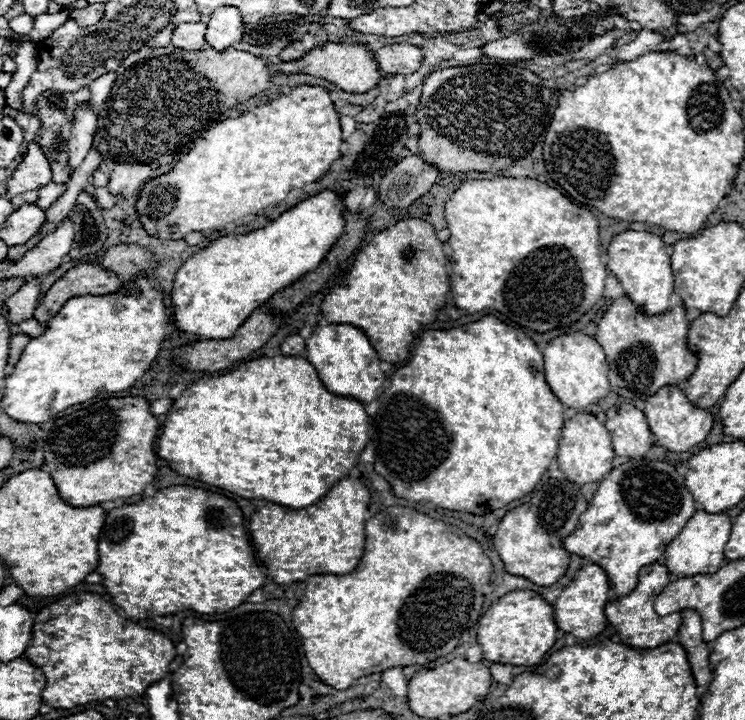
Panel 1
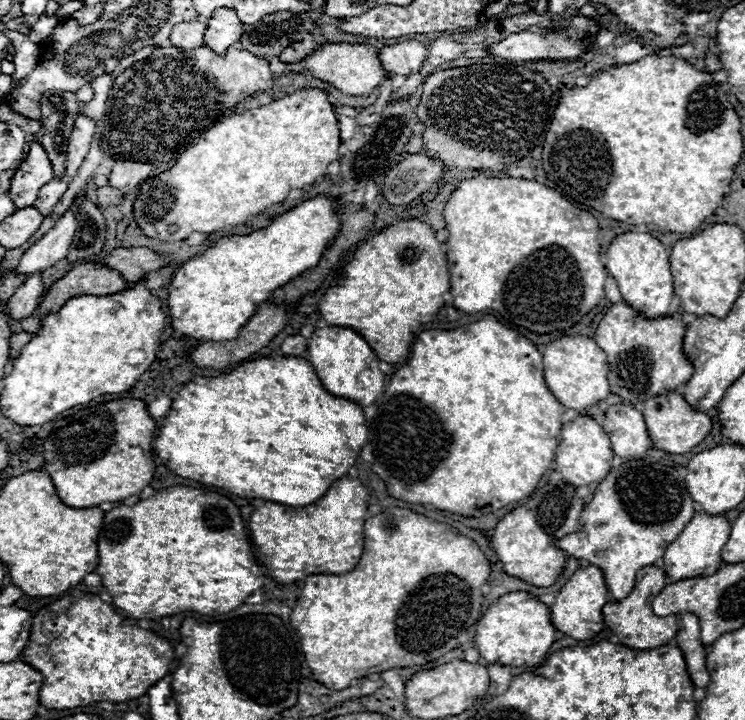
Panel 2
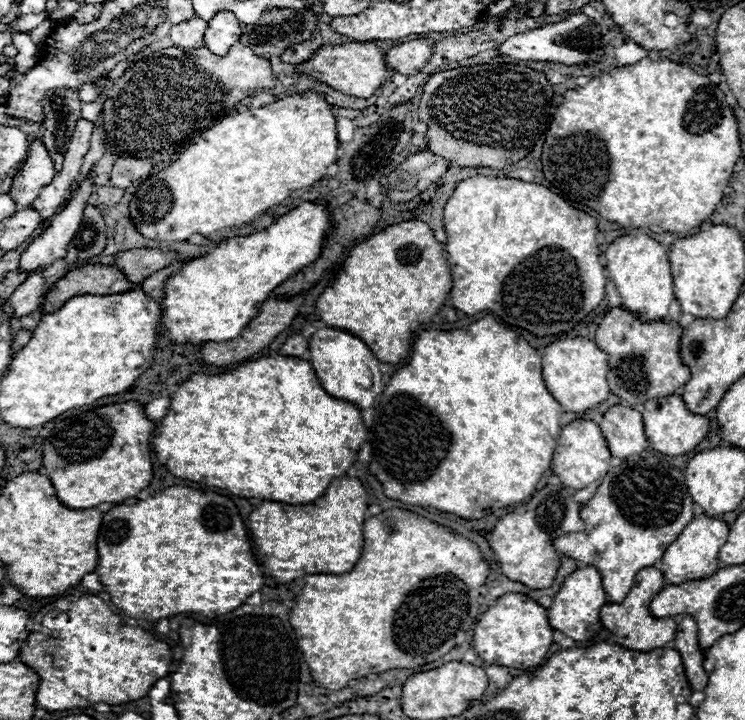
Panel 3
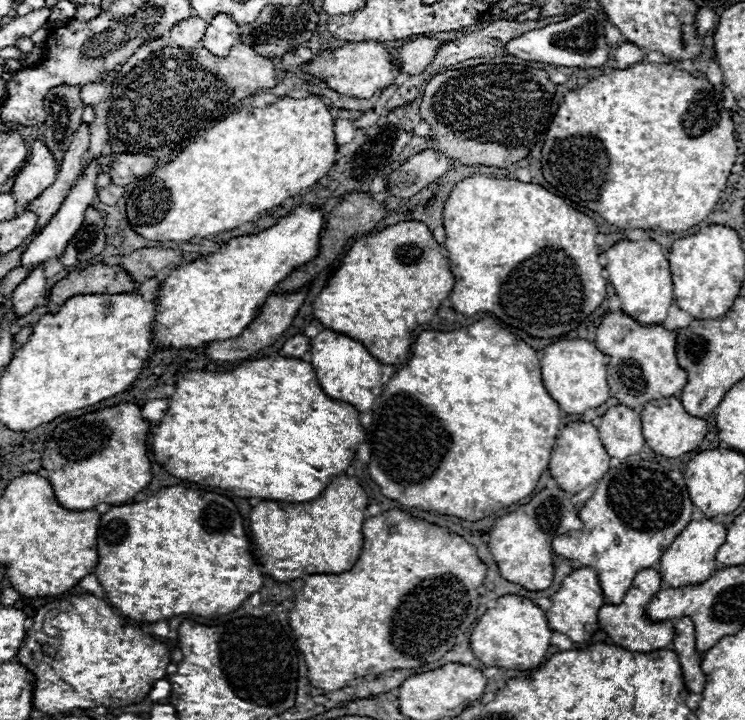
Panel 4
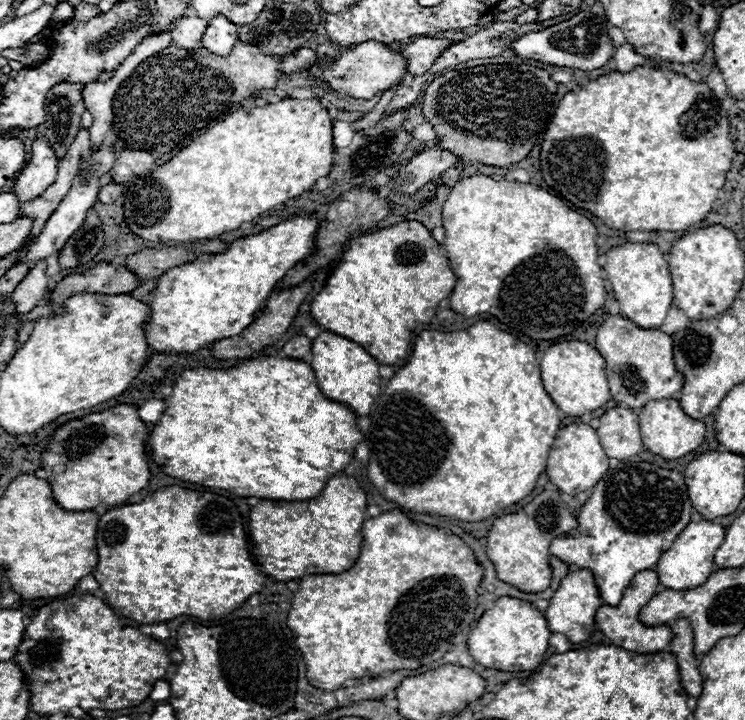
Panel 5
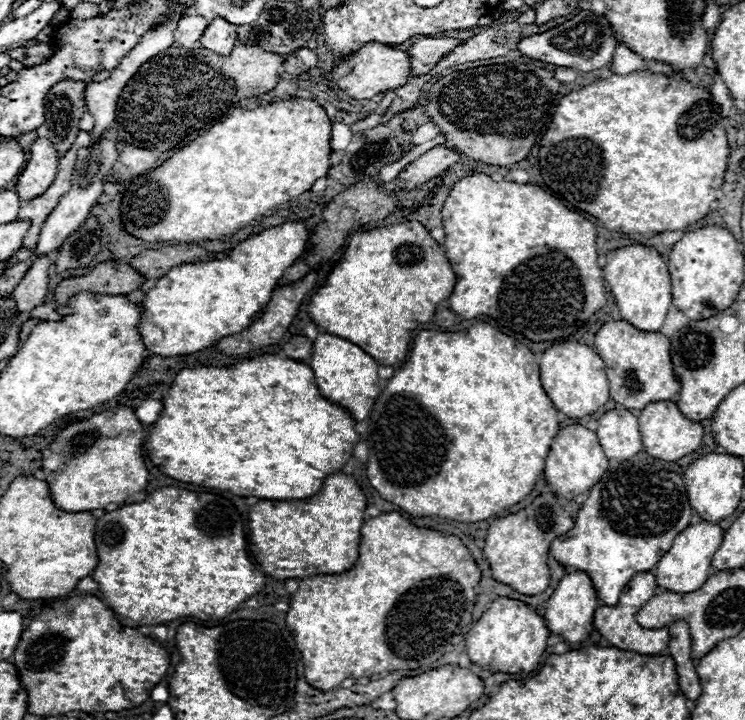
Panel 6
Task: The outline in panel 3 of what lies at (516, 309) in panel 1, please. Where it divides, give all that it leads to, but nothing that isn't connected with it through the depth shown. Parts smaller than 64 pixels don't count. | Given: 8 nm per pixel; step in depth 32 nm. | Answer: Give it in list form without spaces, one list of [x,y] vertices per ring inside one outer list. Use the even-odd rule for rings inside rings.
[[[466,178],[458,182],[444,206],[444,228],[448,234],[444,244],[454,280],[450,304],[468,316],[488,310],[536,336],[552,336],[572,330],[606,296],[606,272],[598,262],[596,220],[572,208],[562,196],[542,184],[514,178]]]

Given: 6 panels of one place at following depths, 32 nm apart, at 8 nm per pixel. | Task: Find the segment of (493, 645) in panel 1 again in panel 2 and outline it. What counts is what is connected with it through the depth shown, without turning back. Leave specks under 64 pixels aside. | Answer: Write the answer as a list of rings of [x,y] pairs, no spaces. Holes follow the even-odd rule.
[[[508,592],[492,604],[476,624],[474,644],[488,664],[500,666],[534,666],[542,664],[556,640],[556,628],[550,622],[550,608],[528,592]]]

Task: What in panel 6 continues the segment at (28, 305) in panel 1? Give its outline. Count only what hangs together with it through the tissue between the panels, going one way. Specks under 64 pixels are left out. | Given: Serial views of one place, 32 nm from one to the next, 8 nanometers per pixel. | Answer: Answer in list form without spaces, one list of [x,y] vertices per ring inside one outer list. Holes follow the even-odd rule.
[[[48,254],[34,258],[26,276],[20,280],[20,284],[10,294],[16,300],[20,312],[30,312],[36,306],[44,304],[46,292],[48,292],[48,268],[50,268]]]

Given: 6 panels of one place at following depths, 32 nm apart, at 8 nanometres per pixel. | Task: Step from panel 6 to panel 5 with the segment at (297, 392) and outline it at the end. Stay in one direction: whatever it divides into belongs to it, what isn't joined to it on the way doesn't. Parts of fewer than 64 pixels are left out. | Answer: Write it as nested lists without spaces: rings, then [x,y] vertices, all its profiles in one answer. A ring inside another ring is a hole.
[[[256,358],[230,370],[184,370],[164,402],[166,410],[146,442],[152,460],[172,478],[222,488],[236,496],[286,502],[310,500],[322,492],[328,476],[348,466],[356,444],[364,440],[356,428],[354,412],[328,400],[320,392],[310,364],[294,358]]]

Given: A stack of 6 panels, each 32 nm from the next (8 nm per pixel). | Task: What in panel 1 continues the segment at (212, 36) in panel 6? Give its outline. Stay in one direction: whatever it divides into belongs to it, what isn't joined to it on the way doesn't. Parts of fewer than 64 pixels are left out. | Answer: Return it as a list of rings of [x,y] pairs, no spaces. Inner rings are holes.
[[[216,8],[208,20],[206,30],[206,42],[218,50],[224,52],[228,46],[238,42],[244,34],[244,22],[240,18],[238,8]]]

